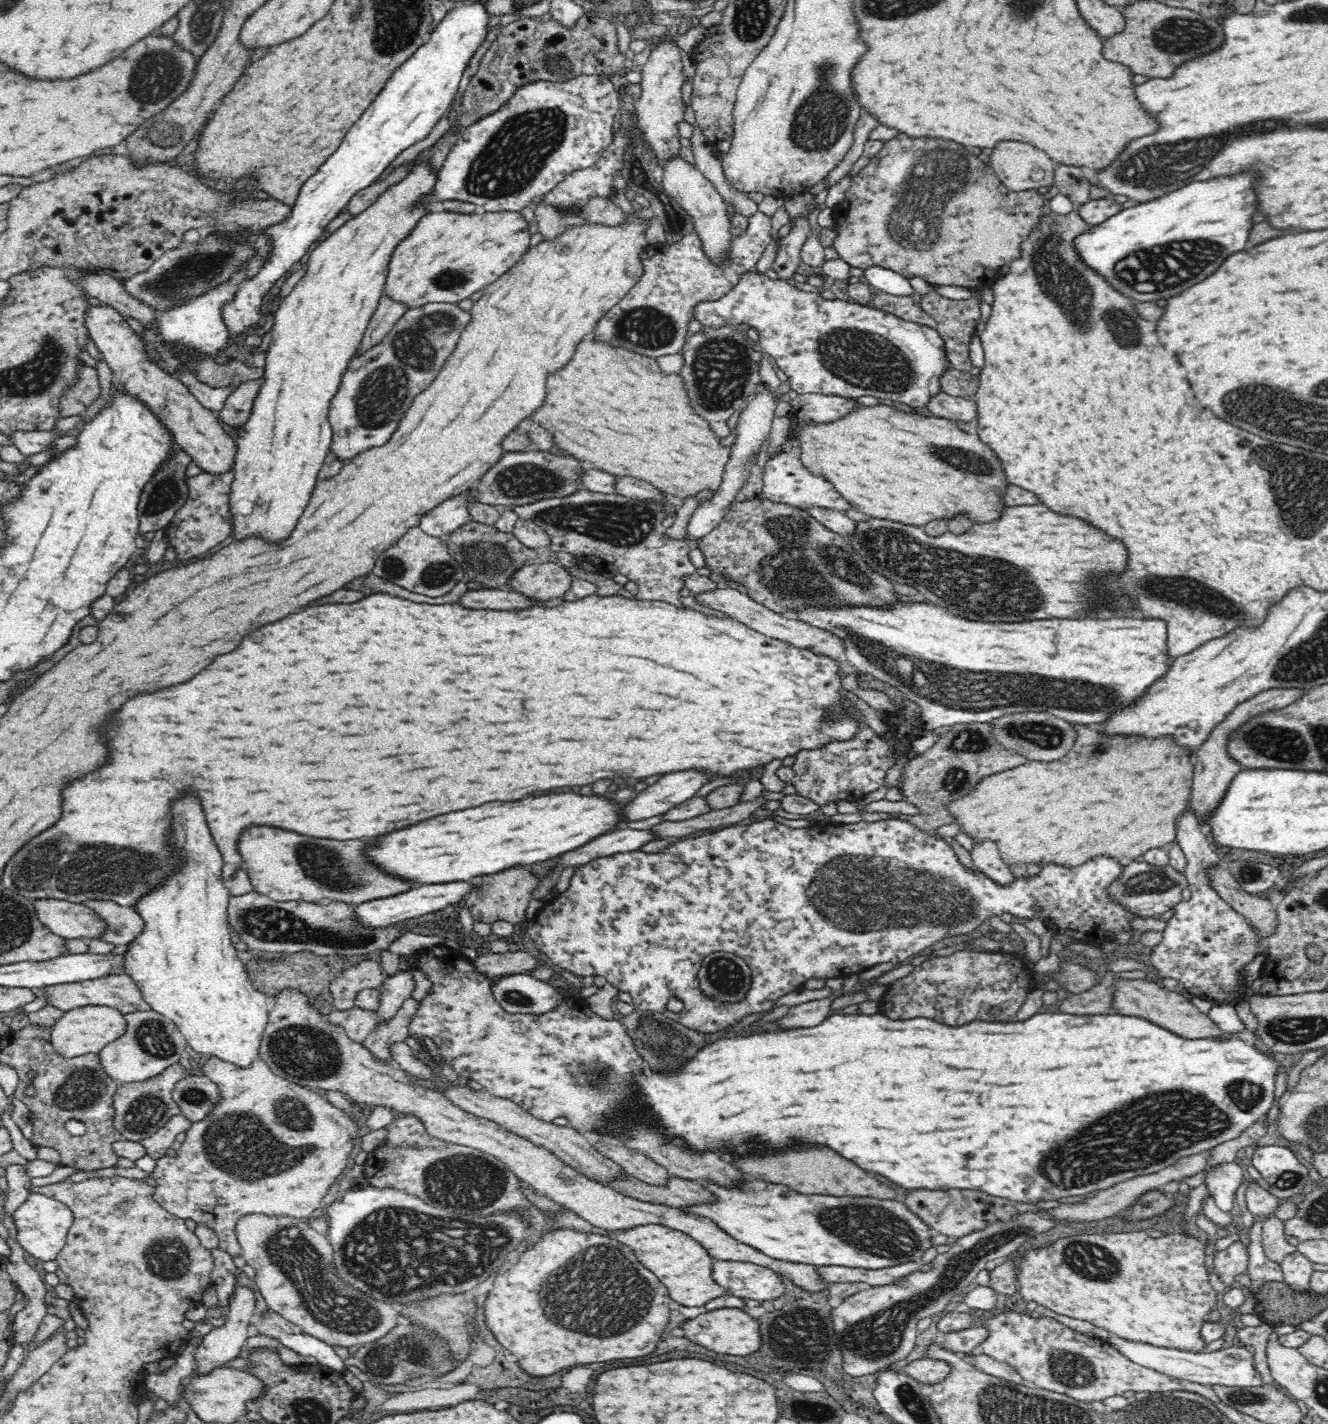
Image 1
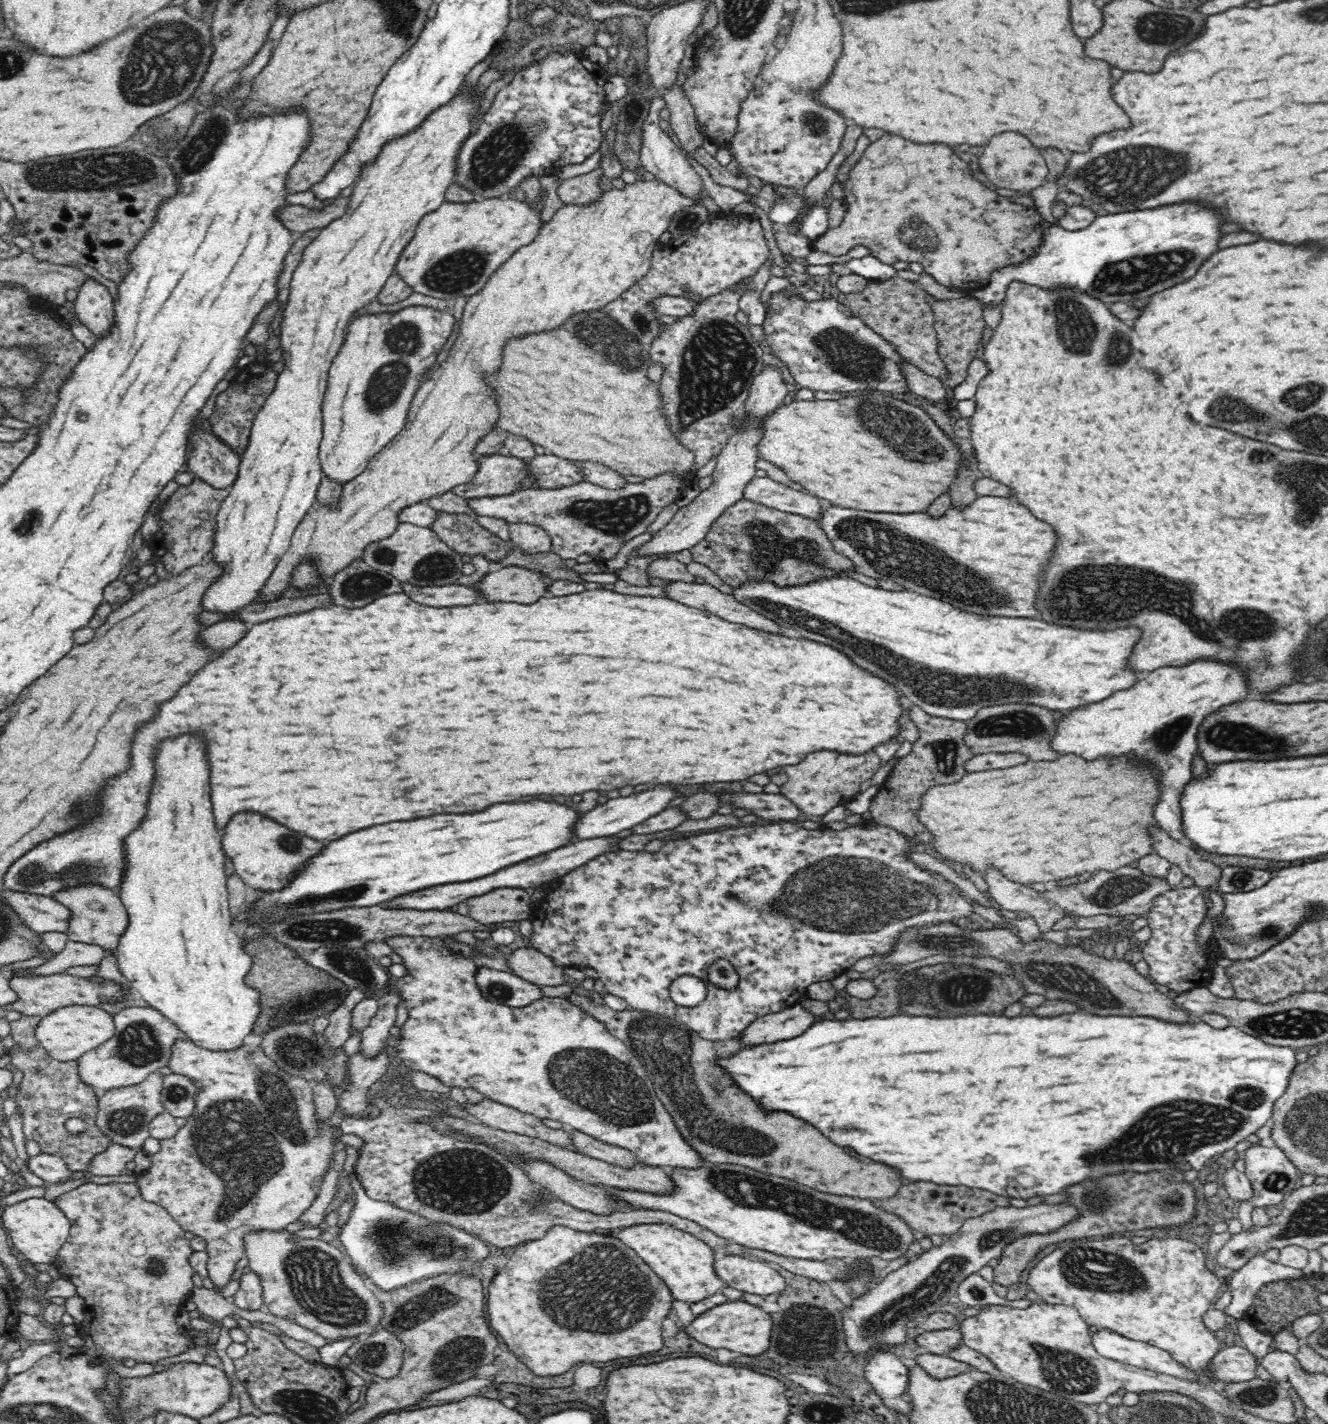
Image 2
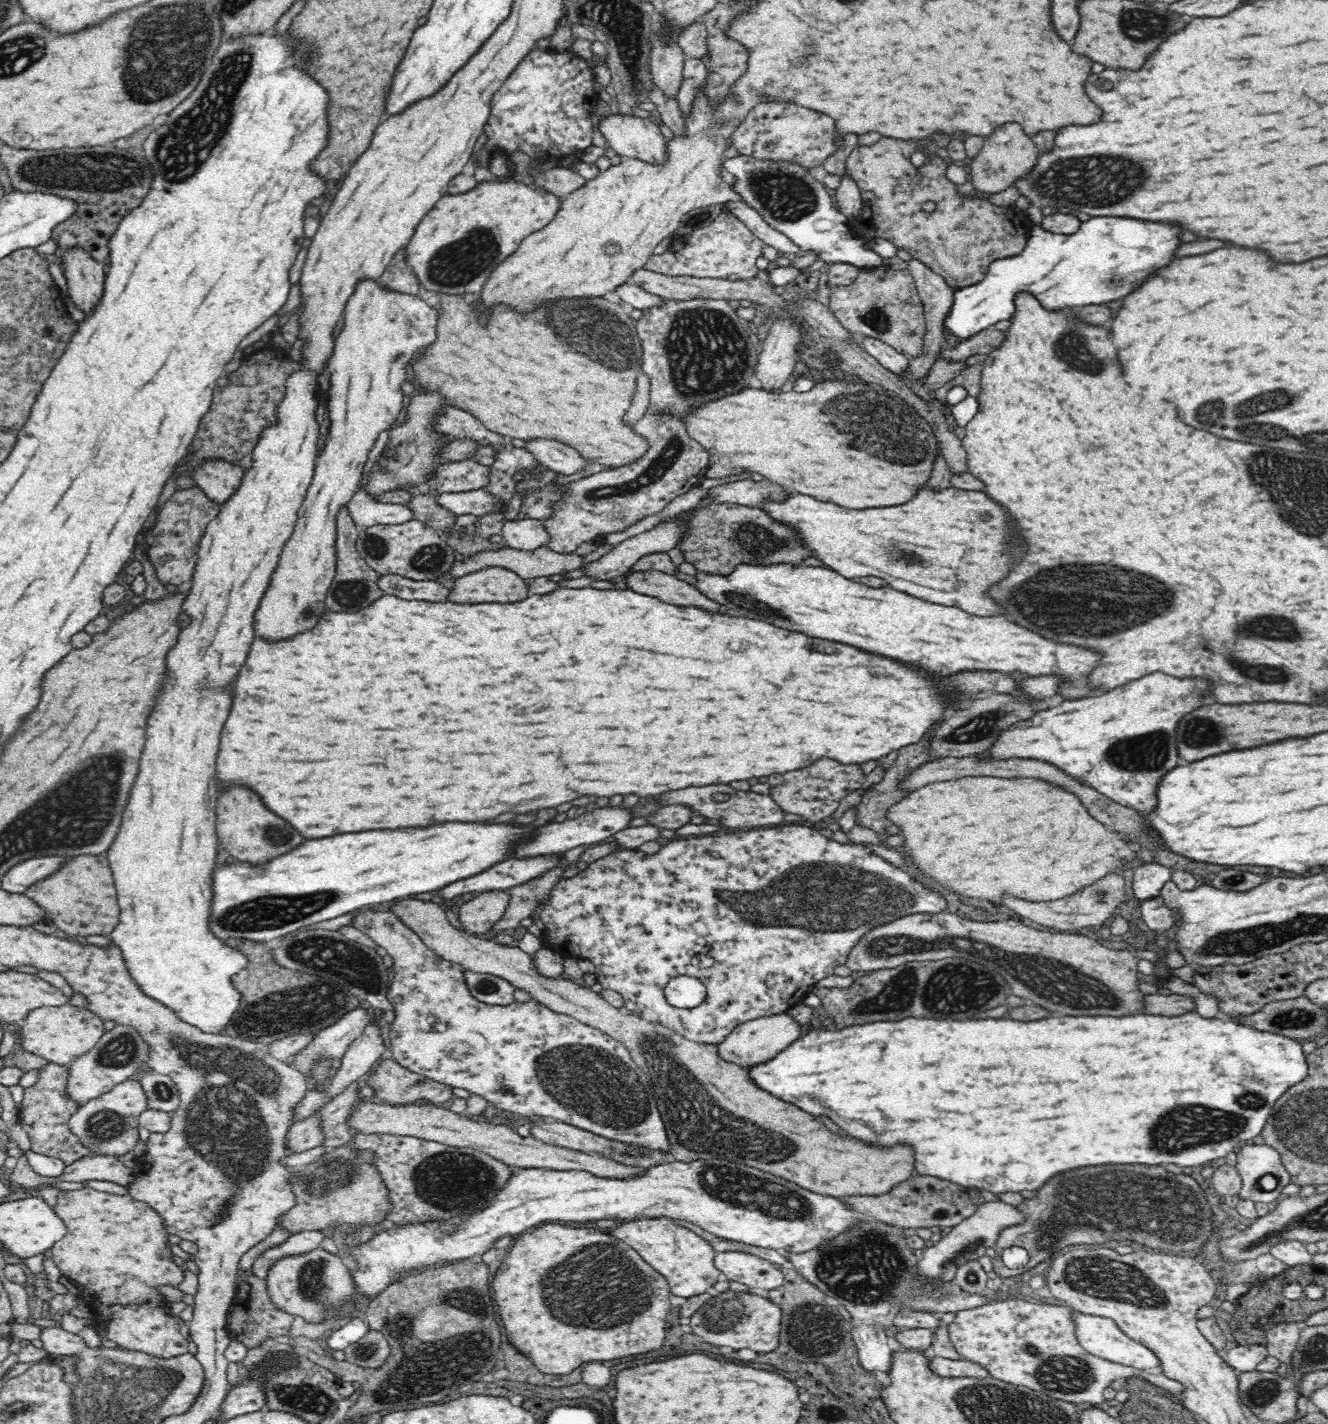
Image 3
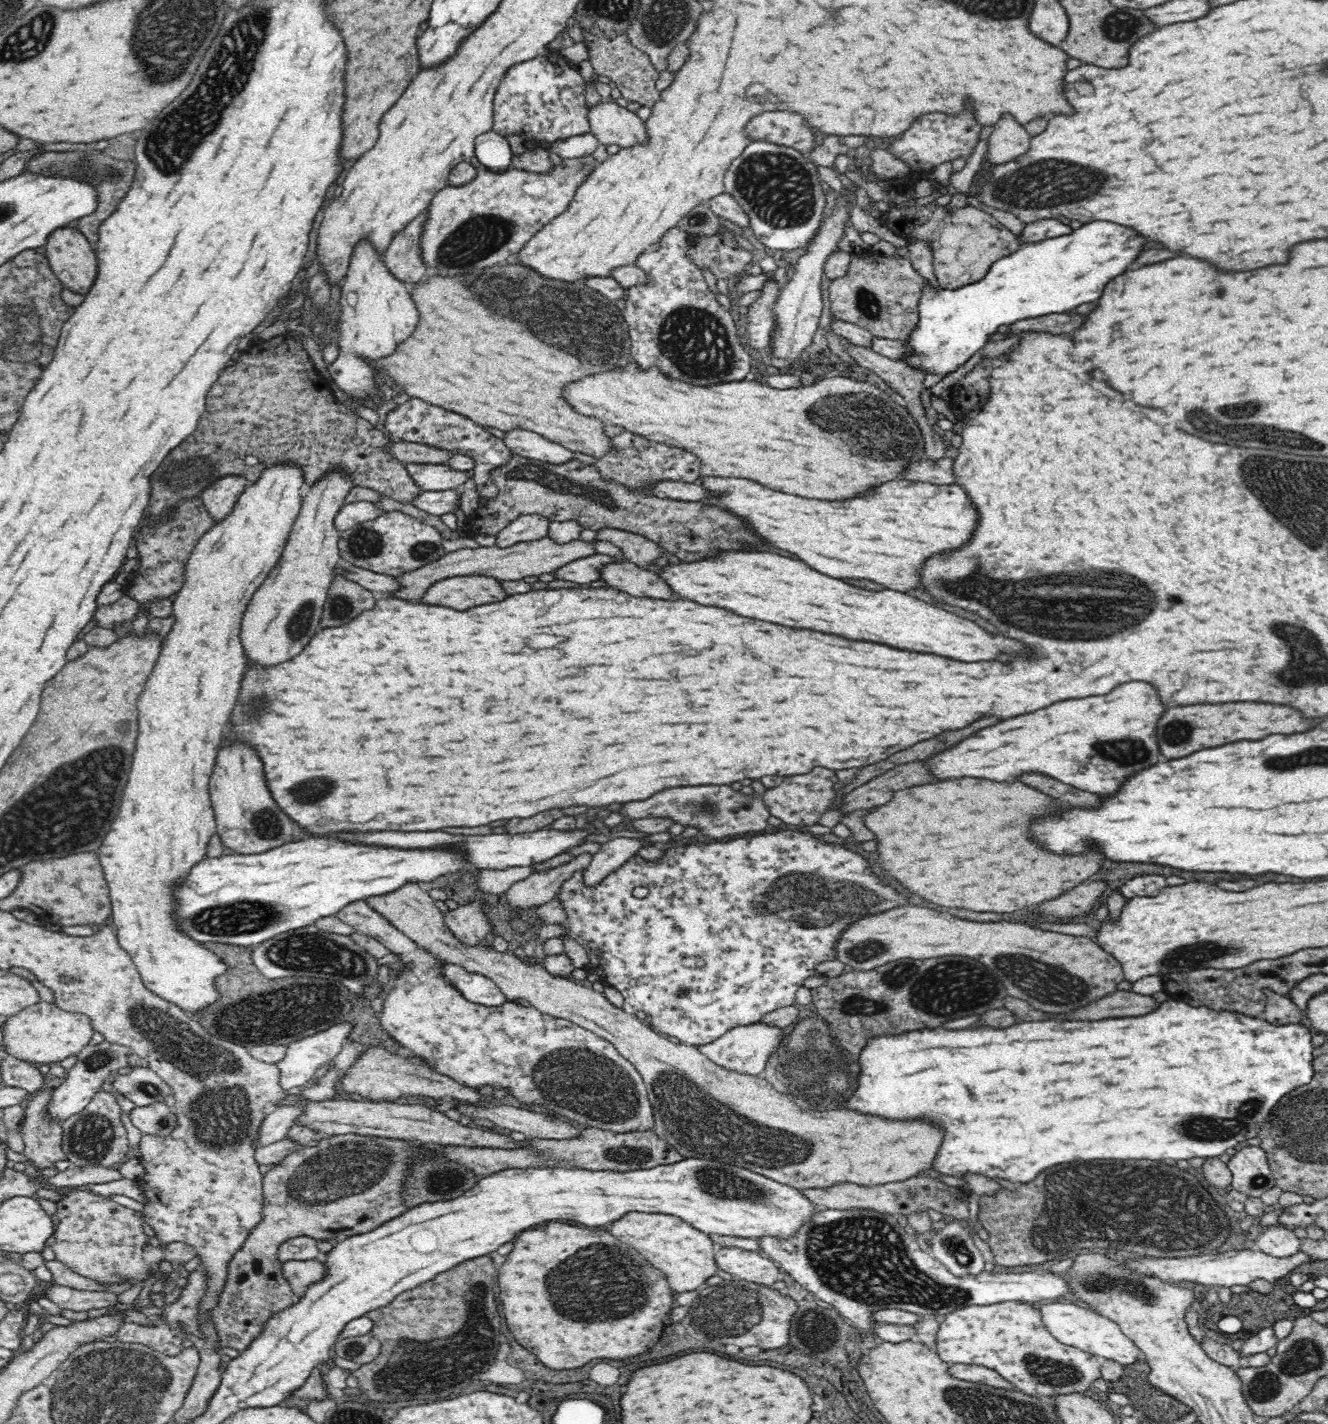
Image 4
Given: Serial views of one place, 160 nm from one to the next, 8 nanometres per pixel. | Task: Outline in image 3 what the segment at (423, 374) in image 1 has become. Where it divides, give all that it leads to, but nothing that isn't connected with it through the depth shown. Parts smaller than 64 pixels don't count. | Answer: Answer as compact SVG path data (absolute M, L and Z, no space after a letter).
M362 278L356 282L342 317L344 326L335 339L332 356L327 361L331 374L330 389L327 391L331 424L325 440L326 448L318 456L312 482L298 510L298 521L282 548L282 556L270 580L270 588L254 616L254 632L256 636L266 640L288 640L300 632L308 632L318 624L318 620L326 612L324 598L337 571L338 511L350 502L358 490L362 468L368 460L368 452L375 446L378 434L392 426L403 406L404 394L401 386L406 380L406 368L410 366L412 356L420 352L422 346L432 344L436 340L436 322L438 322L436 308L430 307L429 302L416 295L390 290L374 278Z

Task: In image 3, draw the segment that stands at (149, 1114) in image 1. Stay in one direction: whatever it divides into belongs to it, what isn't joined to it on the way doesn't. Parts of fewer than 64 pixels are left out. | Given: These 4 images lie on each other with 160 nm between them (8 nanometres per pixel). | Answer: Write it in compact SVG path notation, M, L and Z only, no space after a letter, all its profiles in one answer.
M128 1079L116 1084L110 1092L79 1106L70 1116L67 1124L70 1131L78 1137L79 1142L89 1149L86 1155L115 1156L123 1159L131 1156L134 1151L139 1138L138 1118L141 1112L148 1109L144 1089L136 1079Z

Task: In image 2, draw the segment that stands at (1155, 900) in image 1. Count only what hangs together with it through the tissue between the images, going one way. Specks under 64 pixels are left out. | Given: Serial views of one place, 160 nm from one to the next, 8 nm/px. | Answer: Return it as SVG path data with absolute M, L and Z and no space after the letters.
M1130 866L1118 868L1118 870L1114 870L1114 872L1098 872L1093 874L1088 880L1080 882L1078 885L1050 886L1044 892L1037 892L1033 888L1026 888L1026 886L1022 886L1022 884L1010 882L1010 880L1006 880L1006 878L1004 878L998 870L994 870L994 868L990 868L990 870L986 872L986 882L988 882L988 886L990 886L992 899L994 899L1001 908L1014 913L1027 913L1036 921L1041 931L1039 939L1042 938L1042 934L1049 932L1058 920L1062 920L1062 918L1067 915L1086 918L1098 915L1108 915L1109 917L1119 918L1132 914L1144 916L1150 911L1153 901L1162 894L1170 892L1169 888L1171 888L1165 878L1145 876L1140 869L1130 868Z

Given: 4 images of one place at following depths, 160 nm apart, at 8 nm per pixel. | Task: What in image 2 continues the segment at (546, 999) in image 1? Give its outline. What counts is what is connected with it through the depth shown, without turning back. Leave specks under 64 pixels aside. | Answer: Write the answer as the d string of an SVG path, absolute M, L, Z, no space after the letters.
M480 966L474 978L481 996L493 1004L521 1008L543 998L538 985L514 973L500 972Z

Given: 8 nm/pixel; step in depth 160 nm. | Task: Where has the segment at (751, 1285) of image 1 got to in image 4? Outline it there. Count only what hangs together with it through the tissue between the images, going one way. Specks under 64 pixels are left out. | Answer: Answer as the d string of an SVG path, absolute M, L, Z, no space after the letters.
M719 1248L715 1251L715 1261L720 1269L731 1274L736 1281L746 1280L770 1287L782 1275L777 1263L752 1250Z

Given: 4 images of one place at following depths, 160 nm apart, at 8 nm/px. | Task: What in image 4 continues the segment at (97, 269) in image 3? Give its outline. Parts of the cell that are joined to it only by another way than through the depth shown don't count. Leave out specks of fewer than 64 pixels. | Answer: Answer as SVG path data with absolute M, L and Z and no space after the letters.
M62 226L46 236L45 255L64 287L88 294L96 280L97 258L93 244L77 228Z

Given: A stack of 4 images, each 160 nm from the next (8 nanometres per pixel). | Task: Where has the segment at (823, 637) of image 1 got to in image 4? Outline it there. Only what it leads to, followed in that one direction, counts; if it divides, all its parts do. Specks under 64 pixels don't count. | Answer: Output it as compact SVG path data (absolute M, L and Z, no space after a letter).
M622 560L621 562L608 562L600 568L598 579L610 584L630 596L650 596L662 600L676 600L678 596L666 586L666 581L658 577L655 572L645 570L637 563Z

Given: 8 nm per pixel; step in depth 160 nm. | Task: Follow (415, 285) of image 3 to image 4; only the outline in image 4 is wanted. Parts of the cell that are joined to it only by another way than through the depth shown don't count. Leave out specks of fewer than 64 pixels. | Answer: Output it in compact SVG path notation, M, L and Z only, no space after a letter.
M427 208L412 218L402 230L394 232L383 254L384 264L402 282L418 282L428 267L421 251L421 232L428 220Z

